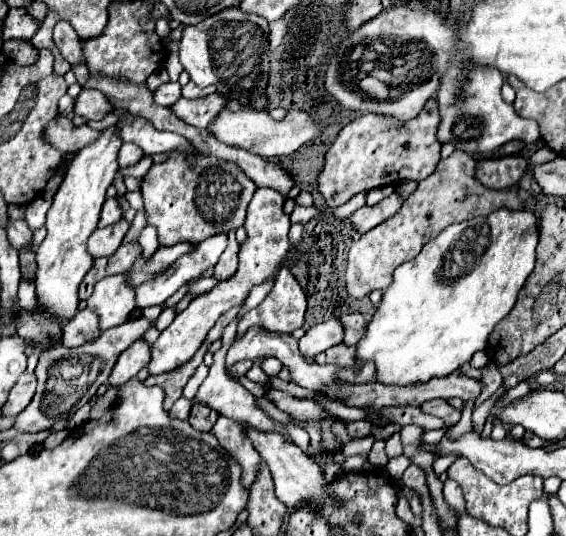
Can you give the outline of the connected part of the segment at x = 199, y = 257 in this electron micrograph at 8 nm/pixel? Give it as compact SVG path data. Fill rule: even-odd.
M219 233L193 246L189 254L177 258L165 272L155 278L143 282L137 288L137 308L145 306L161 306L171 294L175 294L183 284L203 276L209 268L213 268L228 245L225 233Z

